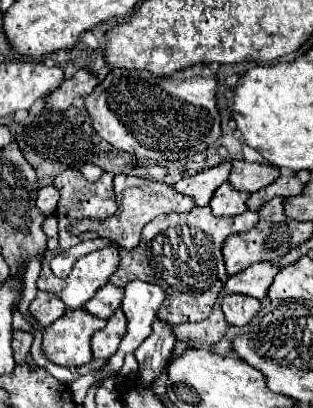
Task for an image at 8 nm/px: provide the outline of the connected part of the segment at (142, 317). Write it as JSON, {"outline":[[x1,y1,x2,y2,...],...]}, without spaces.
{"outline":[[135,280,125,286,125,298,121,310,127,316,127,334,121,340,119,350,99,368,103,370,103,374,119,372,125,354,135,352,135,348,153,332,151,324,155,322,163,300,165,300,165,292,157,284]]}

